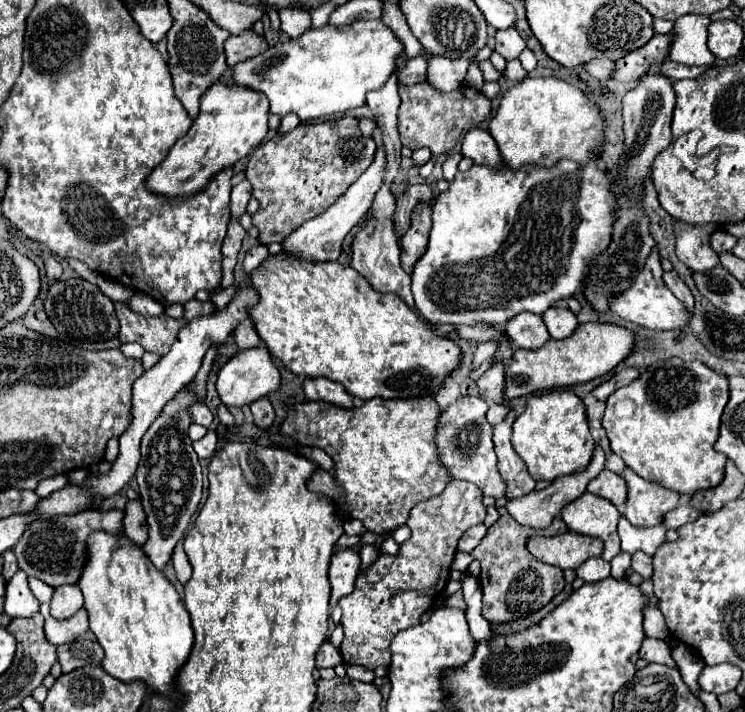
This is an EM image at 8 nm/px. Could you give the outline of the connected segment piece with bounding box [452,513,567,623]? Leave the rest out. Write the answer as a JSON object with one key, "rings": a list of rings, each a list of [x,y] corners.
{"rings":[[[507,513],[500,516],[489,527],[485,539],[479,543],[479,547],[473,553],[457,551],[452,563],[453,569],[464,571],[472,561],[481,561],[479,581],[483,587],[483,617],[489,623],[511,623],[515,619],[527,617],[529,613],[537,613],[557,593],[563,591],[563,587],[565,587],[563,571],[559,567],[551,567],[551,565],[537,561],[527,551],[527,539],[531,539],[531,537],[553,537],[553,535],[559,535],[561,531],[567,531],[567,525],[563,523],[561,517],[555,517],[551,527],[535,531],[535,529],[523,527]]]}

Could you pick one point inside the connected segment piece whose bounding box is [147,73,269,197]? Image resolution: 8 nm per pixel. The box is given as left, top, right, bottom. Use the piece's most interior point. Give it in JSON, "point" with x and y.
{"point":[231,122]}

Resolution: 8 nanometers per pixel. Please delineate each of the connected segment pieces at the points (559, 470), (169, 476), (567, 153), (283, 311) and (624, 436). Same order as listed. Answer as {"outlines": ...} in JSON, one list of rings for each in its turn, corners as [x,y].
{"outlines":[[[[547,391],[529,397],[525,411],[513,423],[511,443],[535,481],[555,481],[557,477],[585,471],[595,451],[583,401],[571,391]]],[[[181,389],[153,421],[151,429],[141,441],[141,461],[135,473],[141,493],[141,505],[147,513],[149,523],[149,541],[143,545],[143,551],[149,555],[157,569],[163,569],[171,559],[175,543],[187,531],[193,513],[199,507],[203,495],[203,475],[197,453],[193,451],[191,439],[187,437],[189,415],[187,407],[197,403],[197,397]]],[[[527,77],[509,87],[501,97],[497,113],[489,121],[489,133],[509,169],[521,169],[527,163],[553,167],[563,157],[585,165],[589,157],[601,153],[603,143],[599,109],[577,87],[549,77]]],[[[275,255],[265,259],[253,273],[251,273],[251,283],[257,287],[259,291],[259,303],[251,309],[251,319],[255,323],[255,329],[259,333],[259,337],[267,343],[269,353],[279,359],[289,371],[293,371],[295,375],[303,375],[309,379],[315,377],[327,377],[331,381],[337,381],[345,387],[345,391],[351,397],[357,397],[361,401],[373,399],[373,397],[381,397],[381,399],[415,399],[415,397],[435,397],[439,393],[439,389],[445,383],[445,377],[449,377],[455,369],[459,369],[461,365],[461,347],[457,343],[453,343],[449,337],[443,335],[435,335],[433,327],[429,323],[425,323],[411,307],[405,305],[405,301],[401,301],[397,295],[381,295],[377,293],[367,281],[365,277],[361,277],[353,267],[349,265],[341,265],[339,261],[329,261],[329,263],[309,263],[309,261],[297,261],[289,255]]],[[[667,359],[649,365],[641,375],[627,387],[617,389],[607,399],[607,409],[603,415],[603,429],[607,431],[611,451],[619,455],[629,469],[639,473],[639,477],[659,483],[665,489],[673,489],[681,495],[693,495],[701,489],[717,487],[723,481],[723,469],[727,457],[713,449],[719,437],[719,419],[723,407],[729,399],[727,377],[709,369],[701,361]]]]}

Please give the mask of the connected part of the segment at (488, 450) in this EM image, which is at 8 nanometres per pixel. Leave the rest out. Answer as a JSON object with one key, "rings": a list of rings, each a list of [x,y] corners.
{"rings":[[[459,397],[447,409],[441,411],[437,419],[437,459],[441,467],[445,467],[451,479],[463,479],[475,483],[483,495],[491,495],[495,499],[505,495],[505,483],[497,471],[497,455],[493,451],[493,427],[485,421],[487,403],[481,397]]]}

